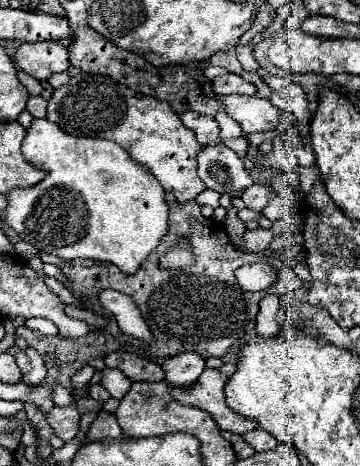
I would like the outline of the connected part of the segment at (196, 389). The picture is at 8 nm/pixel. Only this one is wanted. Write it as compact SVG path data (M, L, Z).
M206 368L194 386L188 386L186 390L172 388L170 392L172 392L172 398L178 400L180 404L188 404L208 412L220 430L228 430L242 436L246 432L252 432L258 424L242 418L240 414L234 414L234 410L226 406L224 386L228 378L230 376L220 370Z

